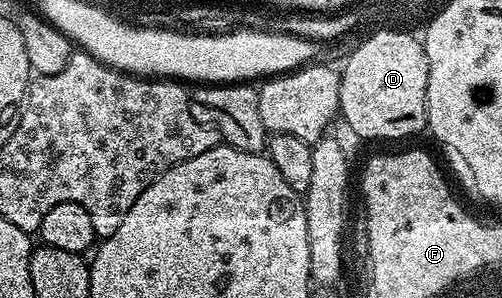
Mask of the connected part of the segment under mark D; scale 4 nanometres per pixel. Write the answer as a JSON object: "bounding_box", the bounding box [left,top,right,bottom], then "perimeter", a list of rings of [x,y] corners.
{"bounding_box":[339,34,429,141],"perimeter":[[[381,34],[369,41],[368,45],[362,46],[359,43],[352,46],[353,54],[345,61],[345,69],[340,70],[341,86],[339,87],[339,110],[340,120],[345,120],[345,125],[357,137],[366,137],[369,141],[397,141],[400,137],[409,137],[412,133],[417,133],[420,129],[426,128],[425,120],[425,100],[427,99],[427,79],[429,78],[429,68],[427,67],[427,55],[425,48],[418,47],[414,41],[410,41],[409,37],[398,36],[396,34]]]}

